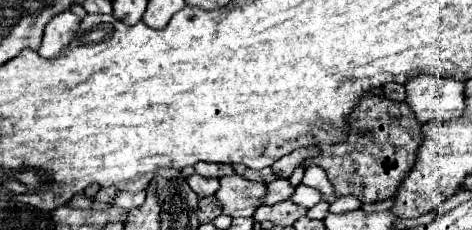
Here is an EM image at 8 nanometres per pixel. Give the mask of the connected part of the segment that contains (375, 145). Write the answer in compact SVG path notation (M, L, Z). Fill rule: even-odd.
M364 94L360 104L350 114L348 124L350 134L346 142L320 146L322 154L302 162L302 166L308 162L322 166L334 186L336 196L354 194L360 202L376 202L394 196L402 180L416 164L416 154L422 144L422 124L416 120L416 114L404 102L392 102L388 98ZM360 130L366 130L366 134L356 134Z

